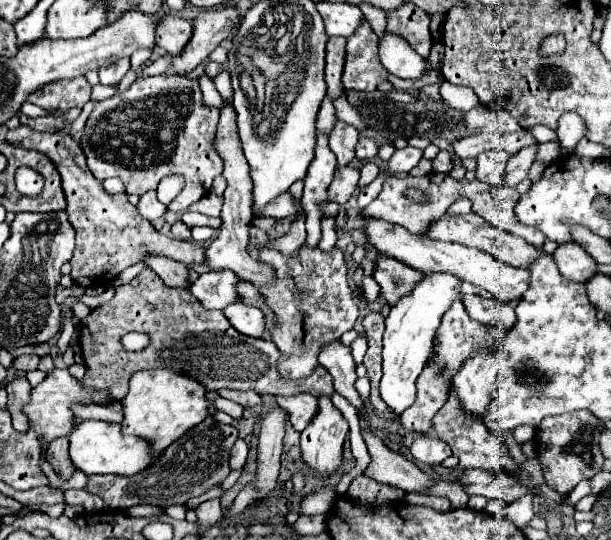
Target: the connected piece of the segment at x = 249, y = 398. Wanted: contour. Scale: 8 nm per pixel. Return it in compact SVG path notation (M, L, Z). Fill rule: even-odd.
M223 390L221 392L223 398L229 398L233 402L239 402L243 408L251 408L261 404L261 396L255 392L237 392L237 390Z

